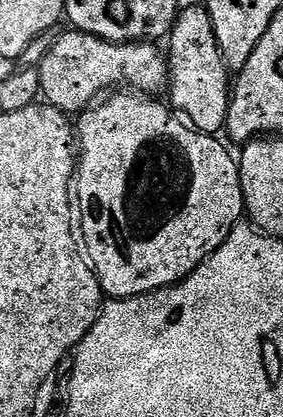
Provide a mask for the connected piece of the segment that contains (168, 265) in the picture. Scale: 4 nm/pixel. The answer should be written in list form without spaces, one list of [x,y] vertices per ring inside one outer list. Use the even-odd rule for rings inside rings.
[[[113,93],[104,101],[90,106],[76,120],[75,135],[79,140],[79,162],[75,168],[75,203],[81,206],[79,211],[79,235],[83,240],[83,251],[87,256],[102,292],[110,300],[130,299],[143,293],[158,291],[160,287],[172,287],[174,283],[181,282],[192,273],[205,259],[218,251],[227,241],[233,228],[242,222],[246,214],[245,198],[241,188],[241,168],[238,160],[224,147],[220,138],[203,135],[200,131],[193,130],[184,119],[178,117],[164,102],[156,103],[156,98],[145,93]]]

